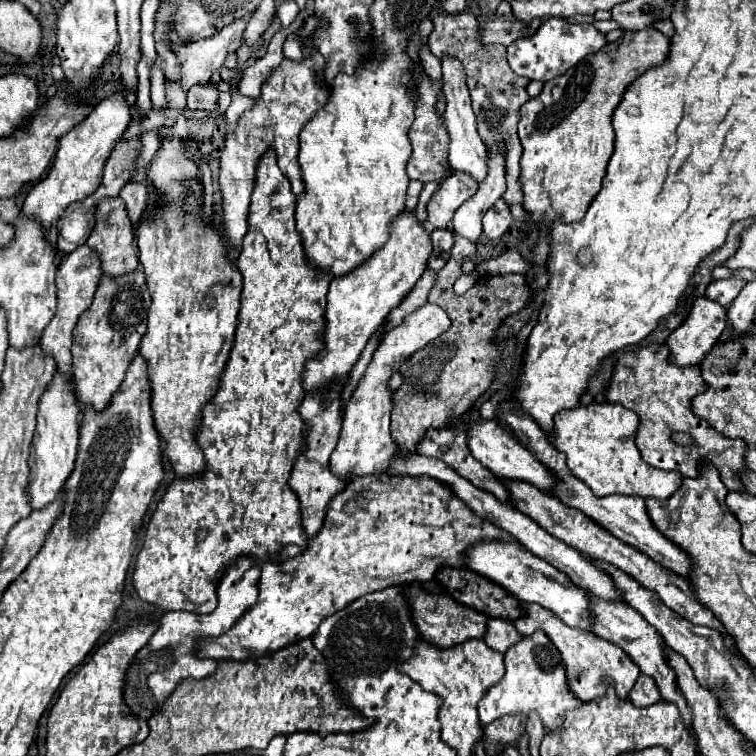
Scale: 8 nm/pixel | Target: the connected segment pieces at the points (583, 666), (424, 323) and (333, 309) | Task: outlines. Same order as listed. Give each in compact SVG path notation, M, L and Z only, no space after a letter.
M522 603L522 605L526 607L526 615L522 619L516 619L514 627L518 629L520 635L530 635L536 629L542 629L550 637L550 641L562 655L570 693L578 701L592 701L596 697L604 697L608 689L614 689L622 699L628 697L632 685L640 675L640 669L620 647L614 647L614 643L606 643L602 637L596 637L590 631L574 631L574 627L566 627L552 611L546 611L544 607L538 607L534 603Z
M426 303L422 309L414 311L408 315L406 321L402 321L398 327L390 329L376 353L372 355L370 365L364 371L364 377L360 379L358 387L354 389L346 411L344 411L344 423L342 423L342 433L338 439L338 445L330 457L330 469L334 475L342 479L350 479L354 475L378 475L382 473L390 459L394 457L394 451L398 451L398 445L394 443L390 435L390 413L392 413L392 391L388 387L388 381L392 373L396 371L398 363L406 363L410 355L426 347L430 341L434 341L438 335L448 331L450 319L446 311L438 305Z
M402 211L388 229L386 243L374 251L358 269L334 277L328 291L324 349L306 363L302 373L304 389L330 387L338 377L346 377L366 347L370 335L384 323L388 313L400 305L404 295L426 271L426 261L432 253L430 233L414 213Z

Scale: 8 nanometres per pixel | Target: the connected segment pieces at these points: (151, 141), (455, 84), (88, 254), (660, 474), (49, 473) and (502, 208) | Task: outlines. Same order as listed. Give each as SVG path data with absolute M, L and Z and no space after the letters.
M150 131L150 133L144 133L142 137L140 137L140 141L142 141L142 151L140 151L140 155L138 155L138 169L136 169L136 173L132 175L132 181L146 181L146 167L150 165L150 161L154 159L154 155L156 155L156 151L160 149L160 135L158 135L158 131Z
M444 55L442 57L442 81L444 81L444 97L446 97L446 129L450 135L450 155L448 161L452 165L454 171L462 171L472 175L478 183L484 181L486 177L486 145L480 139L478 131L476 131L476 115L472 111L472 101L468 95L468 87L466 87L466 73L462 71L462 63L458 63L458 59L454 59L452 55Z
M80 245L78 249L74 249L70 255L62 257L60 261L60 269L56 273L56 287L58 287L58 309L54 319L46 325L46 331L42 331L42 349L48 355L54 355L58 371L64 373L66 377L70 377L70 367L72 367L72 355L70 355L70 345L72 345L72 329L76 325L76 321L80 319L80 315L90 307L92 297L96 293L98 281L102 277L102 267L100 267L100 259L98 253L92 251L86 245Z
M592 403L578 405L568 411L560 411L554 417L554 429L548 435L548 441L554 449L566 453L570 471L584 481L594 495L638 495L638 497L654 497L666 499L670 497L682 483L682 477L676 471L662 471L650 467L642 457L634 443L638 429L638 415L622 405L612 403Z
M54 373L54 379L50 387L42 393L40 405L38 405L38 425L32 441L32 455L30 455L30 505L32 509L42 509L44 505L52 503L60 491L64 489L64 483L68 475L74 469L76 451L78 451L78 427L80 427L80 413L82 409L78 403L74 403L74 385L66 387L66 379Z
M498 199L484 215L482 219L482 227L484 227L484 233L486 237L490 239L500 239L506 229L510 227L510 221L512 221L512 215L508 211L508 205L504 199Z

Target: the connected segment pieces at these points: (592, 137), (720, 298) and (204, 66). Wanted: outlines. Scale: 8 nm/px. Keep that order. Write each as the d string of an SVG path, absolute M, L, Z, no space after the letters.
M654 27L642 31L624 31L624 39L616 43L608 43L602 51L588 55L582 63L574 65L566 75L558 79L550 79L544 83L544 89L538 97L530 99L520 107L520 123L518 137L522 141L524 153L520 159L520 183L524 191L524 211L530 215L530 225L546 225L552 229L552 223L562 219L566 223L580 221L598 195L602 187L602 179L606 173L606 165L612 157L614 147L614 131L612 131L612 111L620 103L626 87L636 81L646 69L660 65L662 59L668 57L670 39L656 31Z
M730 277L730 279L718 279L718 281L712 281L706 289L706 297L712 299L712 301L718 301L720 305L730 305L738 293L742 291L742 287L746 285L744 279L740 277Z
M250 15L224 27L210 39L200 39L188 45L170 43L170 51L174 51L180 61L180 85L184 91L188 91L192 85L206 85L210 81L212 73L224 65L226 55L242 45L242 31L248 19Z

